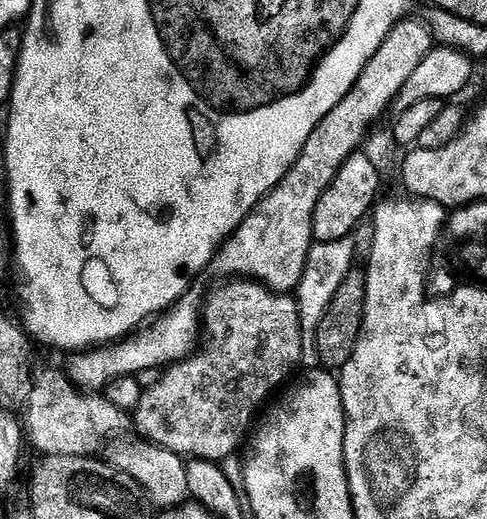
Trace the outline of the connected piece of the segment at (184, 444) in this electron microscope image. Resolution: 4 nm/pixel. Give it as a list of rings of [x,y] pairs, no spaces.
[[[229,281],[226,283],[229,284],[227,284],[226,287],[219,288],[218,291],[211,292],[209,300],[206,298],[203,303],[203,327],[207,335],[209,331],[209,344],[207,344],[206,347],[204,344],[200,350],[190,355],[189,358],[182,359],[180,363],[172,364],[172,366],[162,374],[157,384],[151,385],[149,388],[140,392],[141,400],[137,403],[137,427],[145,434],[142,436],[144,436],[149,443],[157,444],[182,457],[194,457],[196,459],[212,461],[222,461],[221,459],[227,458],[228,455],[236,449],[237,439],[242,438],[241,440],[244,440],[246,436],[250,434],[259,408],[270,398],[269,391],[274,390],[273,392],[276,392],[278,388],[298,370],[298,368],[296,369],[297,362],[301,359],[301,339],[303,339],[303,332],[301,330],[301,321],[296,298],[290,297],[285,293],[270,291],[268,287],[256,281]]]

